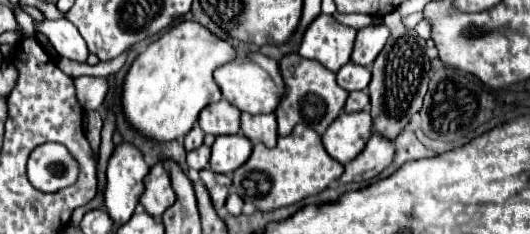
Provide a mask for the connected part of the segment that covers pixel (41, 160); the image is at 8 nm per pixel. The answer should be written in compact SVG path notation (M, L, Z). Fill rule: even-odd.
M45 143L33 149L27 161L31 185L43 193L55 193L77 181L79 165L59 143Z

